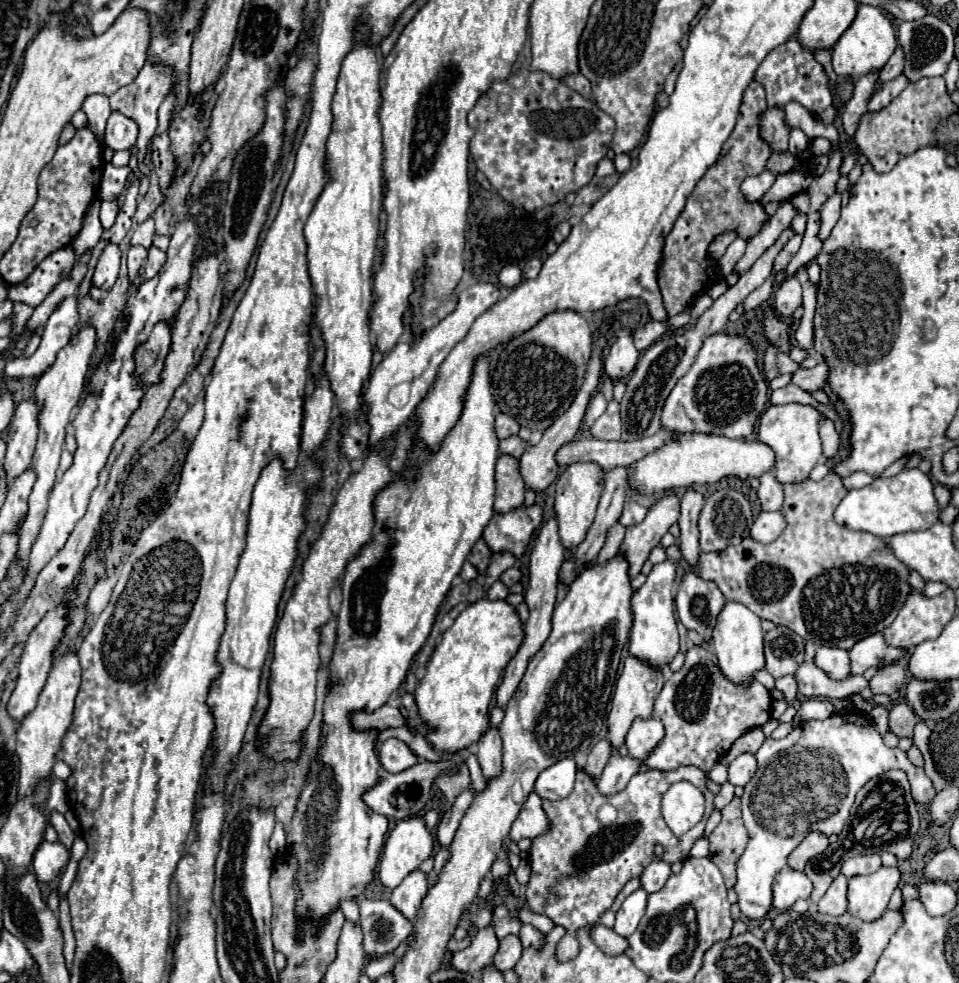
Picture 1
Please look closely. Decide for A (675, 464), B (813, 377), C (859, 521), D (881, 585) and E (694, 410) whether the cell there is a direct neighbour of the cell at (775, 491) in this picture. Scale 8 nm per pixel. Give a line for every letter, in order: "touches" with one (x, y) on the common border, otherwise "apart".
A: touches (765, 472)
B: apart
C: apart
D: touches (783, 497)
E: apart

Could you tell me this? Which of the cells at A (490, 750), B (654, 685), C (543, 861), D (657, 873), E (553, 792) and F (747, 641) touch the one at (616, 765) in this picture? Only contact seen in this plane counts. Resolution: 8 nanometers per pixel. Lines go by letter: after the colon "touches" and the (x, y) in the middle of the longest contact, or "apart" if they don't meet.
A: apart
B: touches (657, 695)
C: touches (679, 767)
D: apart
E: apart
F: touches (723, 673)

